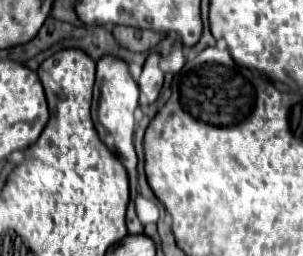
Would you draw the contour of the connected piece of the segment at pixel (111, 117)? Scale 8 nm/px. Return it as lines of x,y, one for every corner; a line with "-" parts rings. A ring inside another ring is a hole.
103,55
97,61
97,81
95,81
95,99
93,99
93,121
95,129
101,137
101,141
123,161
129,179
131,179
131,189
137,189
137,155
133,149
133,131
135,131
135,109
139,101
139,89
135,79
131,77
127,63
113,57
113,55

